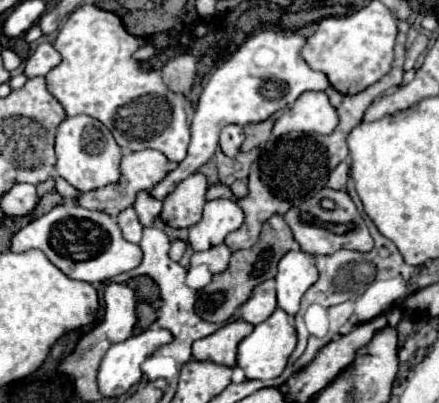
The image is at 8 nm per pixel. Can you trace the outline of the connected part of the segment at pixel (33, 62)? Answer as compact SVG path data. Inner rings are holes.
M42 42L36 52L26 60L24 66L24 76L26 78L36 78L36 76L46 76L54 66L60 64L60 54L50 42Z

